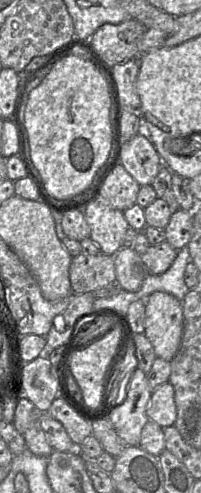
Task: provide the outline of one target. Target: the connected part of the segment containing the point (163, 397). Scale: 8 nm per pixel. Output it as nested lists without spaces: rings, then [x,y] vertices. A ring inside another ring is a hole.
[[[169,381],[152,391],[147,416],[162,428],[174,426],[177,417],[175,391]]]

